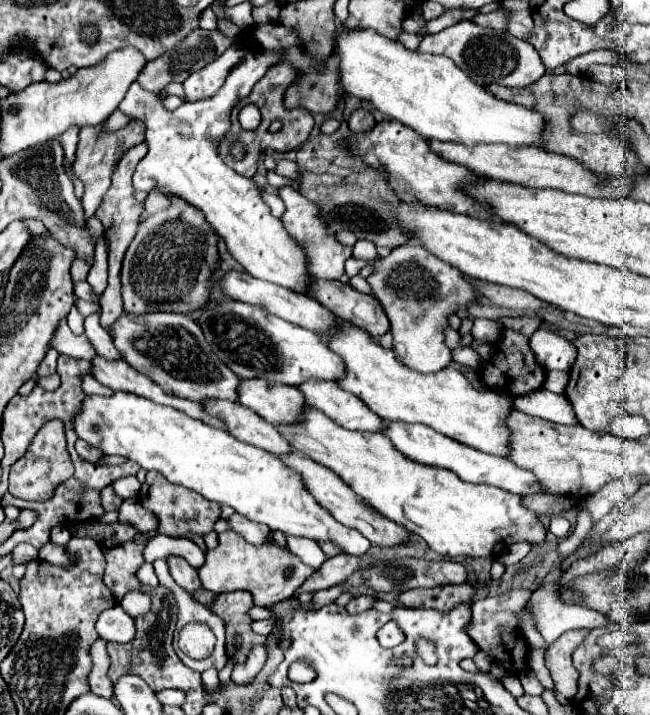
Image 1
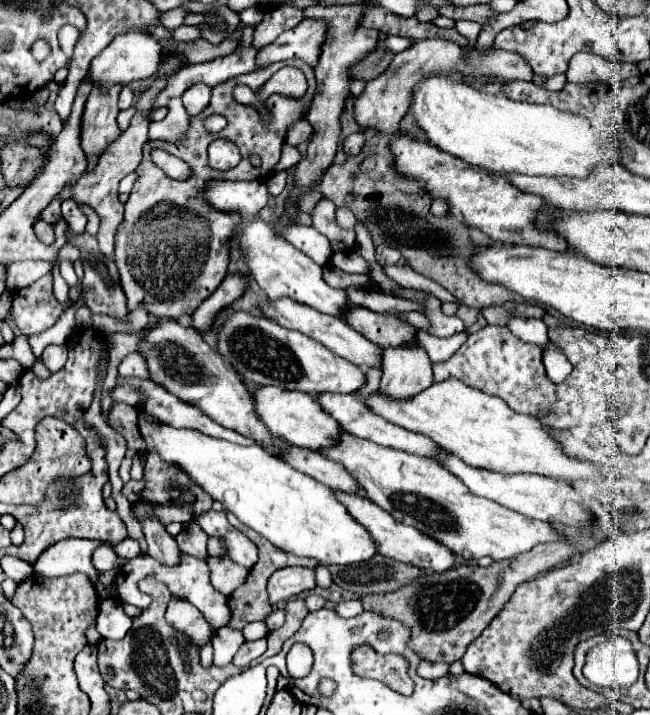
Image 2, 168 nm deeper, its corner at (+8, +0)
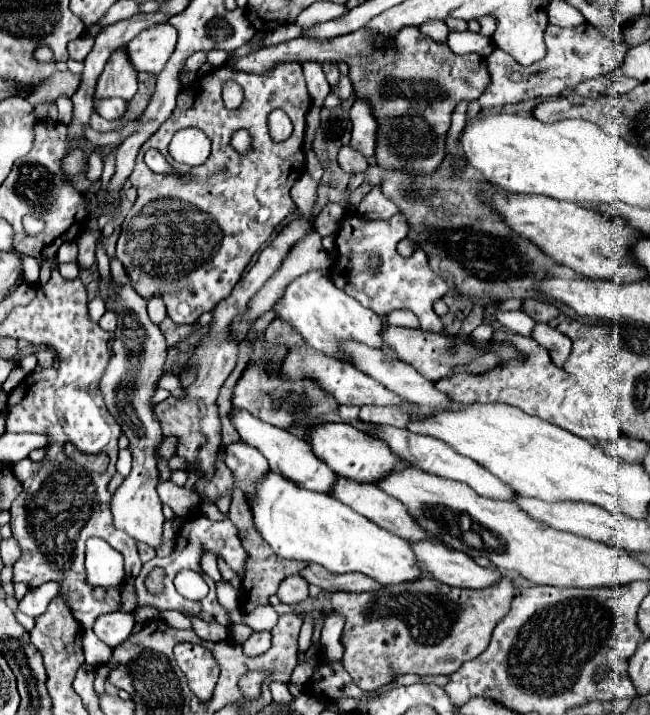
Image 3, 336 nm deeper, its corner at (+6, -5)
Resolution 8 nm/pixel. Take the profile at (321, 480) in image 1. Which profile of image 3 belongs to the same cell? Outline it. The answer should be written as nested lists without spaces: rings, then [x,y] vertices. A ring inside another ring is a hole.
[[[431,539],[413,543],[411,549],[415,553],[415,559],[423,575],[453,587],[481,589],[493,585],[501,577],[501,571],[483,569],[469,555],[449,549],[443,543],[431,543]]]

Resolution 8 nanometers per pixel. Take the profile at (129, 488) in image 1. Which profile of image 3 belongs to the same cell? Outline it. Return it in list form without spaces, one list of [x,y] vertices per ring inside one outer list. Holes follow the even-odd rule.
[[[121,449],[119,451],[119,461],[117,461],[117,471],[127,477],[131,473],[131,453],[129,449]]]

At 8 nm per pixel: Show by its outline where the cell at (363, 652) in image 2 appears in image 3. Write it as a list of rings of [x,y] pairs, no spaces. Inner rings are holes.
[[[503,575],[503,579],[495,583],[495,587],[485,587],[485,589],[461,589],[461,587],[443,585],[437,579],[423,577],[411,583],[387,585],[377,593],[335,591],[331,597],[333,609],[343,613],[347,619],[341,635],[341,643],[345,647],[343,665],[363,691],[377,691],[379,687],[389,683],[395,675],[405,675],[405,673],[451,675],[465,661],[477,657],[487,649],[491,633],[495,625],[507,615],[513,597],[515,597],[515,583],[509,575]]]

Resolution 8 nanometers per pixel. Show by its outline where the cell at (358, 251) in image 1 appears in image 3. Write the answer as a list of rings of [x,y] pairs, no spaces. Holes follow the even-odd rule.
[[[373,187],[359,203],[357,213],[361,213],[361,217],[367,221],[375,221],[375,219],[389,219],[391,215],[397,215],[399,209],[395,203],[391,203],[387,197],[383,197],[379,187]]]

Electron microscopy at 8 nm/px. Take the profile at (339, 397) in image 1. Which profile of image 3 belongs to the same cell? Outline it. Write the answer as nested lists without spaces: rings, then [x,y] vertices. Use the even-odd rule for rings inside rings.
[[[371,425],[373,427],[373,437],[379,437],[381,441],[385,441],[389,445],[389,449],[397,455],[403,457],[409,465],[419,467],[423,471],[431,471],[433,475],[441,475],[445,479],[455,479],[461,483],[467,483],[471,489],[475,489],[479,495],[483,497],[491,497],[491,499],[501,499],[501,501],[509,501],[513,499],[513,491],[511,487],[507,487],[501,479],[497,479],[495,475],[491,475],[487,469],[483,469],[479,463],[459,455],[457,451],[453,451],[451,445],[443,443],[441,439],[429,437],[429,435],[419,435],[419,433],[411,433],[409,429],[401,429],[401,427],[379,427],[379,425]]]

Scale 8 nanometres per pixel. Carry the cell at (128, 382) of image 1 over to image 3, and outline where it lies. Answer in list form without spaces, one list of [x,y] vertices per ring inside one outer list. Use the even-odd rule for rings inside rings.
[[[243,441],[229,443],[221,451],[221,457],[225,465],[231,469],[233,477],[239,481],[239,487],[243,487],[245,491],[247,485],[253,485],[253,481],[263,477],[263,473],[267,473],[269,469],[265,457],[255,447],[249,447]]]

